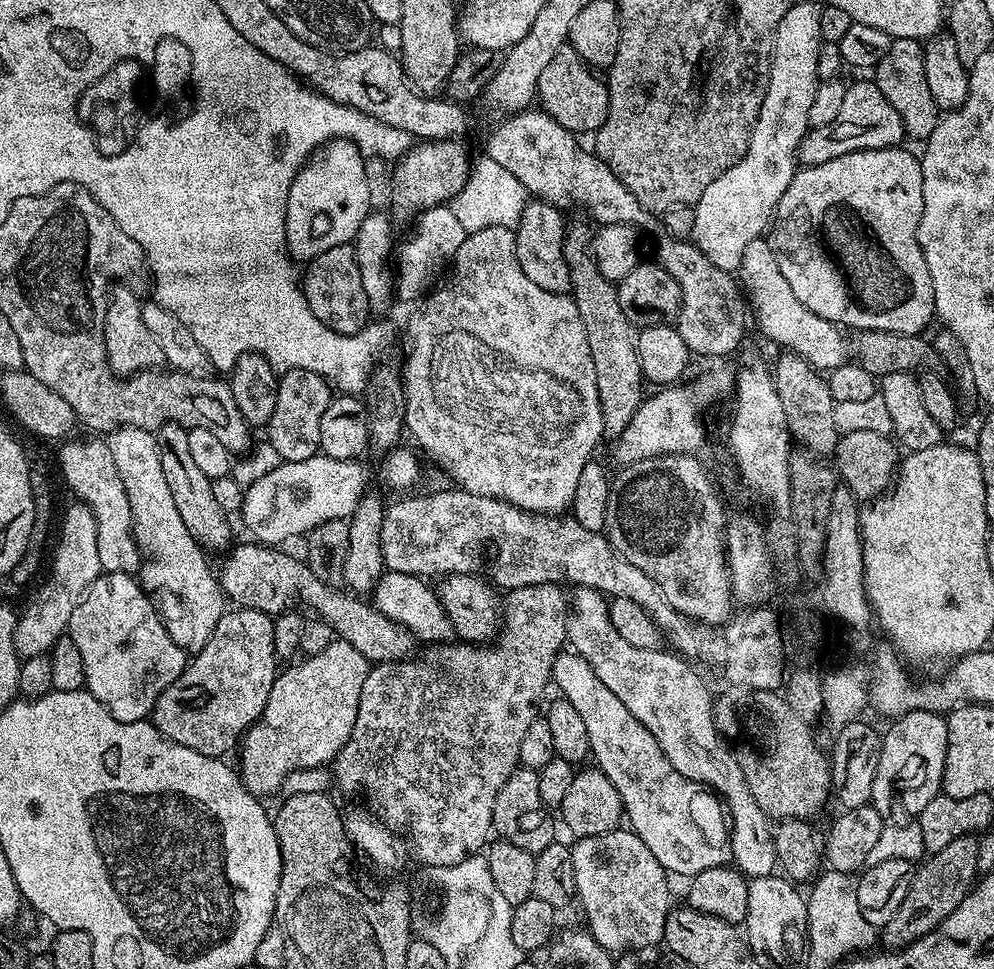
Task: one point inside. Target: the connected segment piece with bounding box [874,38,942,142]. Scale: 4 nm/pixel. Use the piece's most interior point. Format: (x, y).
(901, 76)

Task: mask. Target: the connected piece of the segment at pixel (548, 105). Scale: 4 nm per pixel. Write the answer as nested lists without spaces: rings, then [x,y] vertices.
[[[566,43],[550,58],[549,64],[542,70],[542,78],[538,78],[536,95],[539,107],[558,126],[570,130],[573,134],[588,132],[595,134],[606,122],[608,117],[608,85],[603,79],[581,58],[578,50]]]

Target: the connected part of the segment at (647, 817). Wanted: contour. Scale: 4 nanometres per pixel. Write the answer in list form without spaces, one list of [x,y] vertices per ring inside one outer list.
[[[564,650],[557,655],[552,667],[552,680],[555,687],[556,684],[560,687],[559,695],[568,700],[570,706],[574,706],[574,710],[578,710],[578,715],[584,719],[590,738],[591,759],[595,767],[604,772],[610,782],[614,782],[614,790],[618,790],[624,803],[627,827],[635,836],[642,838],[642,842],[646,842],[650,854],[658,858],[665,872],[673,877],[691,878],[714,866],[731,865],[730,820],[721,797],[711,788],[687,780],[682,774],[678,774],[678,770],[674,770],[674,766],[670,766],[670,758],[662,754],[658,738],[654,738],[654,734],[650,734],[650,730],[646,730],[646,726],[642,726],[642,722],[638,722],[638,718],[634,718],[634,714],[626,710],[626,705],[619,700],[618,694],[607,688],[606,682],[602,682],[602,678],[594,674],[594,666],[590,666],[590,662],[575,650]]]

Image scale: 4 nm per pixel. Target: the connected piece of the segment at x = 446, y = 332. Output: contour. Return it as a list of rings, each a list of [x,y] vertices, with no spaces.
[[[486,226],[486,230],[467,233],[462,246],[456,251],[451,272],[419,305],[420,313],[413,318],[412,325],[408,328],[408,361],[405,362],[404,368],[402,367],[404,427],[407,435],[410,434],[416,439],[421,448],[419,451],[425,457],[430,456],[448,471],[453,485],[470,494],[504,500],[526,512],[567,513],[572,506],[574,490],[578,490],[578,477],[582,474],[582,466],[586,466],[586,462],[593,459],[595,452],[592,451],[599,446],[604,436],[604,414],[598,396],[594,358],[590,358],[590,342],[586,342],[586,330],[582,326],[578,306],[571,295],[542,290],[542,286],[537,286],[536,283],[530,282],[530,278],[526,278],[516,257],[516,233],[512,228]]]

